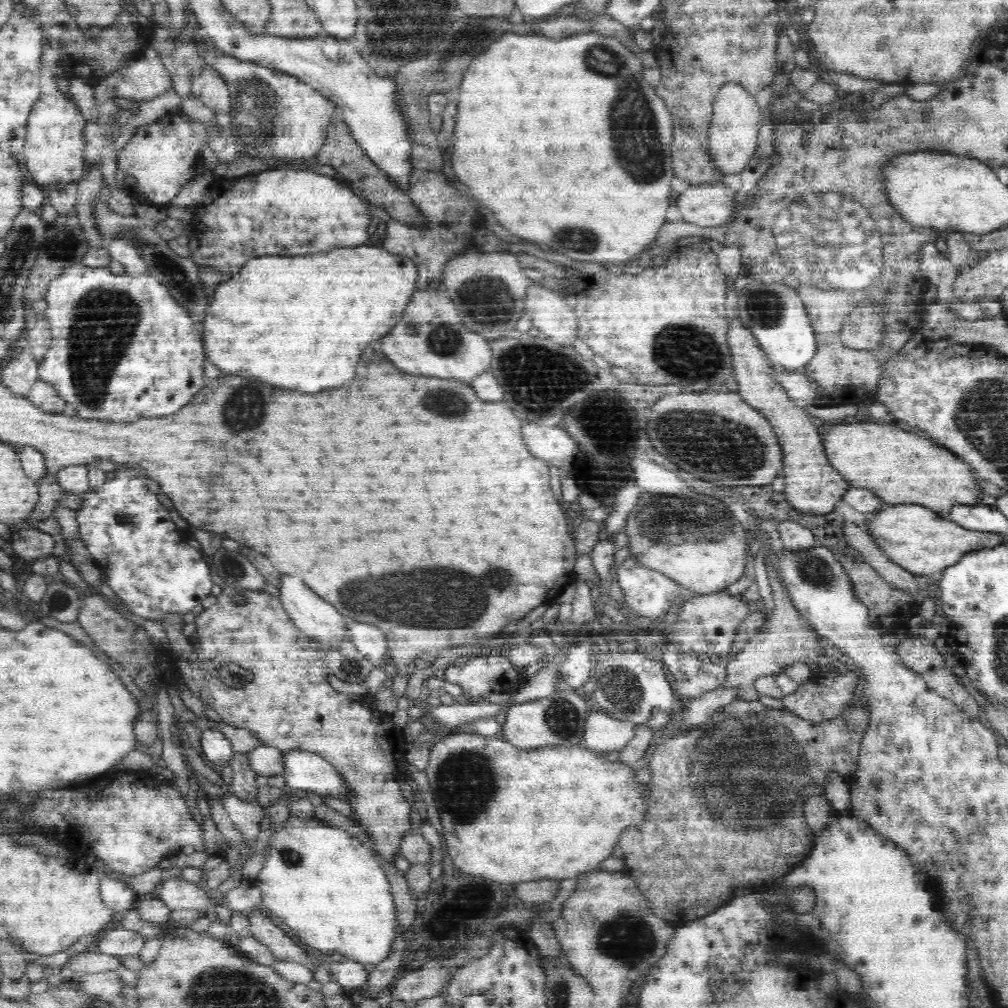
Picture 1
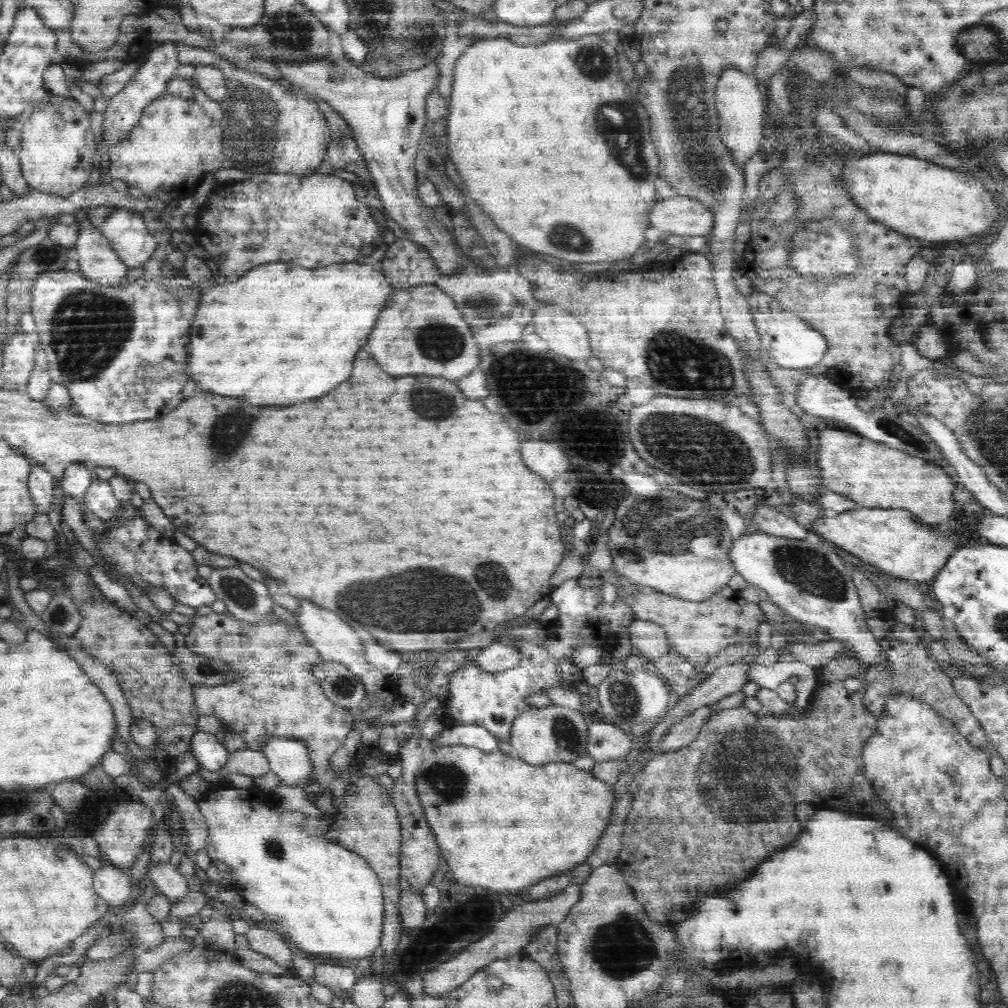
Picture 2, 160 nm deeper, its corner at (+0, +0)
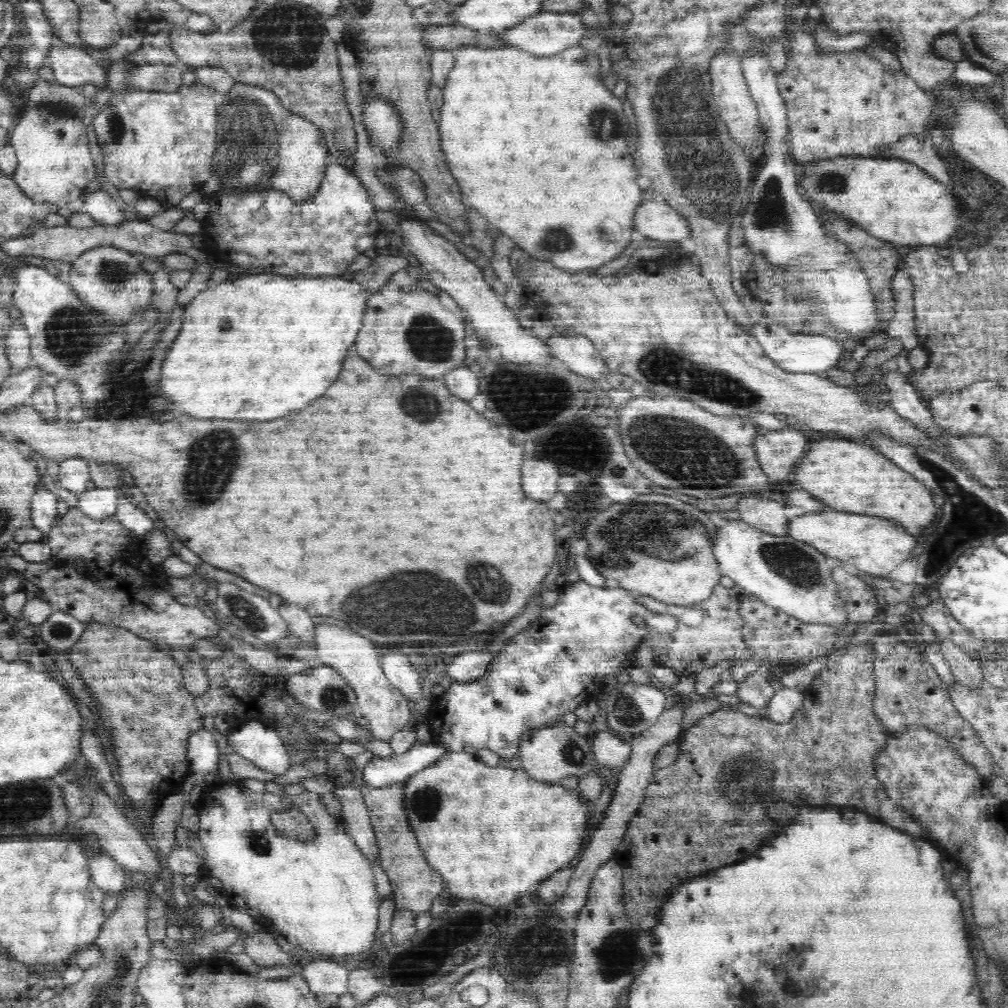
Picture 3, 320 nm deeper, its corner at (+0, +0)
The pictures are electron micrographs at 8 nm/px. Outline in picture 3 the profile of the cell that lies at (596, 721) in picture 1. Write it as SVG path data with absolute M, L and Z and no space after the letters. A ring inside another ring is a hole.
M611 730L592 731L589 739L597 767L622 768L630 758L631 743Z

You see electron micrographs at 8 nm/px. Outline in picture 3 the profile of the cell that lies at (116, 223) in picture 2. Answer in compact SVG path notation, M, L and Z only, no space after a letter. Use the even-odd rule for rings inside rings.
M104 190L85 194L83 201L80 211L92 216L97 224L113 227L126 221L115 198Z

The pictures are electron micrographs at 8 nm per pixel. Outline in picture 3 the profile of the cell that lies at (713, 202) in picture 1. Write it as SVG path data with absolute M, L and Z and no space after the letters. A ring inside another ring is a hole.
M651 198L637 206L634 229L646 238L662 242L682 241L691 234L690 222L675 207Z

